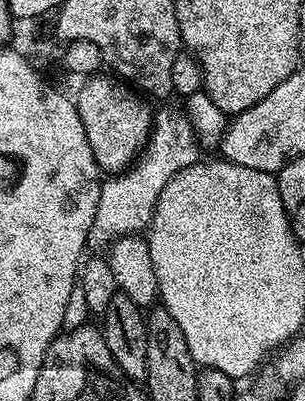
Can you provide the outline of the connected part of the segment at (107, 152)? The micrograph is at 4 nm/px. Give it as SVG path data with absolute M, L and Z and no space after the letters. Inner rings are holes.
M102 75L87 77L74 101L95 162L101 171L116 174L126 170L141 152L153 126L154 110L146 102L148 100L131 85L111 75Z

